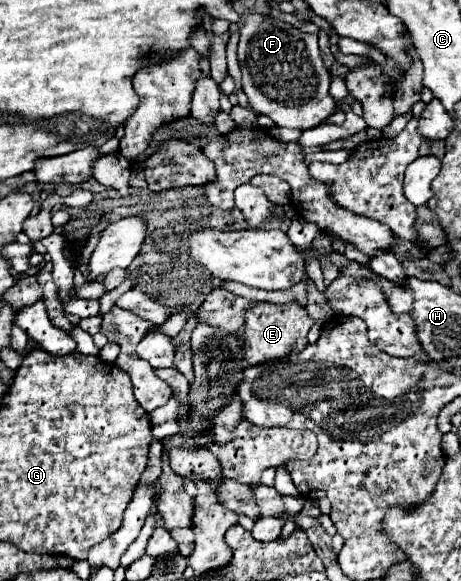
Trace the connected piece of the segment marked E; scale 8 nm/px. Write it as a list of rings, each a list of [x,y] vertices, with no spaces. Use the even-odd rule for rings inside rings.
[[[257,302],[253,310],[249,310],[245,320],[245,360],[249,366],[281,360],[297,350],[303,350],[307,346],[307,332],[311,328],[313,320],[309,318],[307,310],[301,308],[297,302],[293,304],[271,304],[271,302]]]

